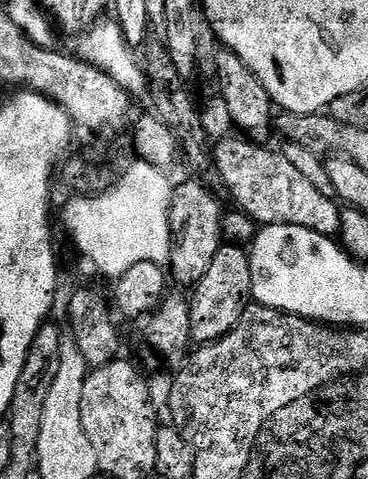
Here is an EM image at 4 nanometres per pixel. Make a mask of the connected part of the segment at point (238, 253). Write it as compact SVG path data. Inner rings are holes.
M220 246L217 256L213 256L213 264L209 264L209 272L195 283L193 293L189 298L192 343L216 342L236 326L252 301L250 253L242 246Z

